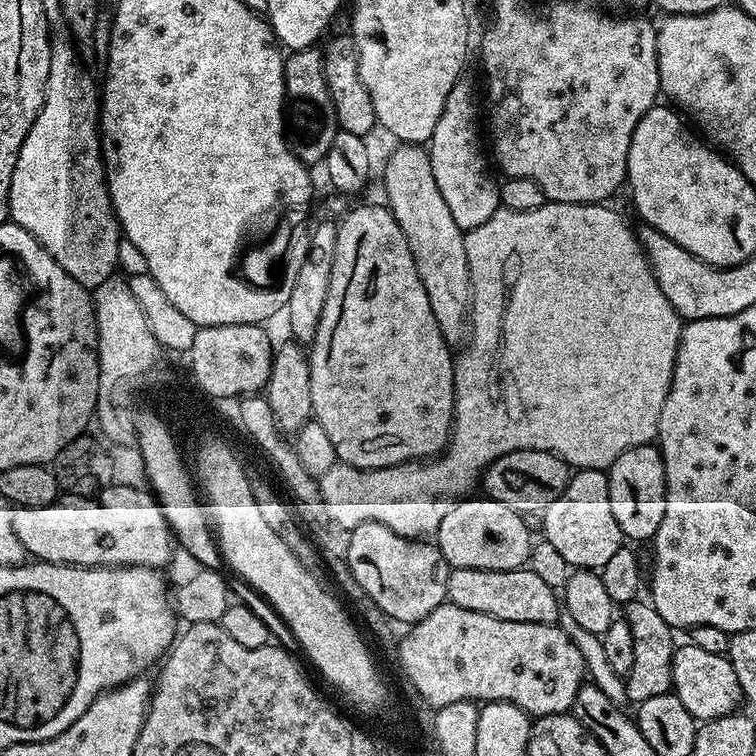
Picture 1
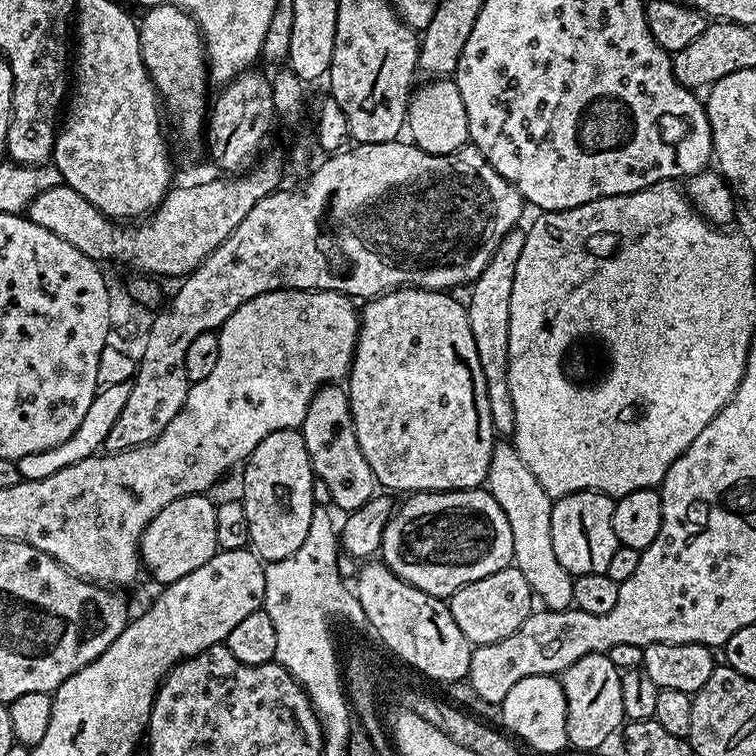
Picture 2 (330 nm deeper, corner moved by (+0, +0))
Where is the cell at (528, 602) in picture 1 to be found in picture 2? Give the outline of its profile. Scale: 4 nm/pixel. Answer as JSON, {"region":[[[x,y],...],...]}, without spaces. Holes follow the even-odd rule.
{"region":[[[515,566],[498,570],[498,574],[490,574],[490,578],[478,578],[478,582],[470,582],[466,586],[462,586],[462,590],[447,597],[446,603],[454,622],[458,622],[458,630],[462,630],[462,634],[466,634],[469,644],[473,646],[510,638],[510,634],[514,634],[514,630],[518,630],[518,626],[522,626],[522,622],[526,622],[526,618],[531,616],[534,611],[534,597],[530,582],[526,582],[522,570],[518,570]]]}

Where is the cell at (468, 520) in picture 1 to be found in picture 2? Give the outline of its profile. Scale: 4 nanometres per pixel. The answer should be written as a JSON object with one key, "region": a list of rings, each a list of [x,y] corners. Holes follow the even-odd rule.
{"region":[[[470,488],[466,492],[414,492],[407,497],[404,505],[397,507],[388,521],[380,539],[379,559],[398,578],[410,586],[431,596],[447,598],[462,586],[478,582],[478,578],[490,578],[498,570],[512,564],[514,538],[510,534],[510,522],[502,514],[502,506],[480,488]]]}

